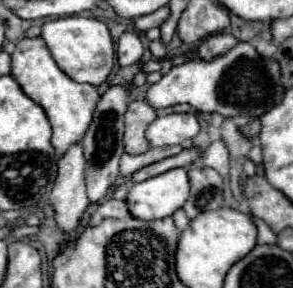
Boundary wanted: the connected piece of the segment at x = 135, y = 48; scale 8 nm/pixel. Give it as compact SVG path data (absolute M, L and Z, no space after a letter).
M126 31L126 33L120 35L116 53L118 53L118 63L120 63L122 67L138 63L140 57L142 57L142 51L144 51L142 41L140 41L140 37L138 37L134 31Z

